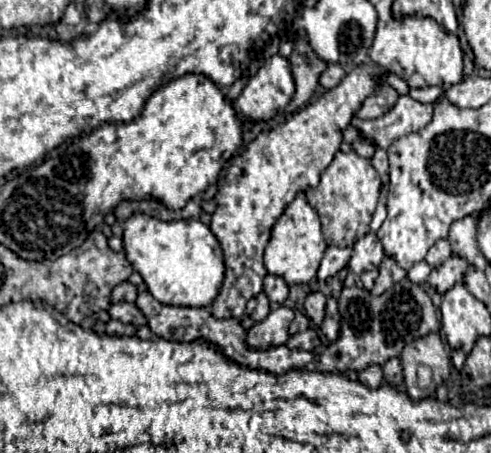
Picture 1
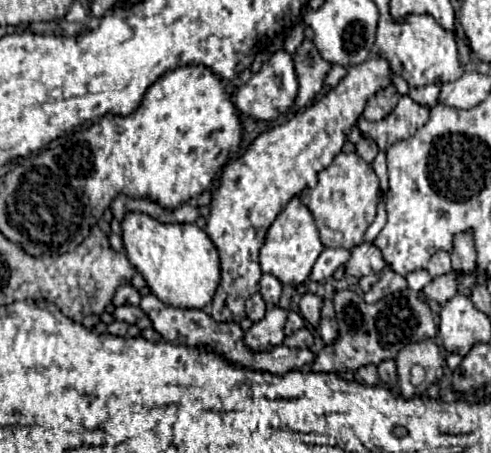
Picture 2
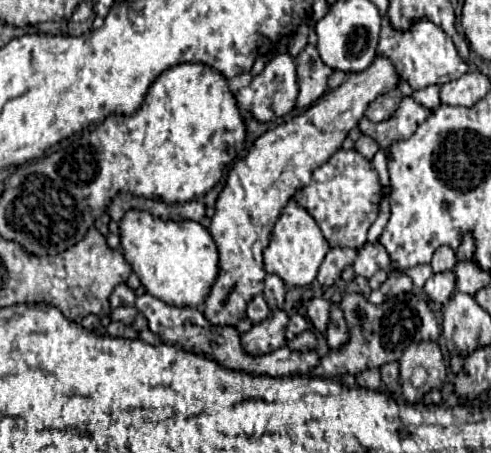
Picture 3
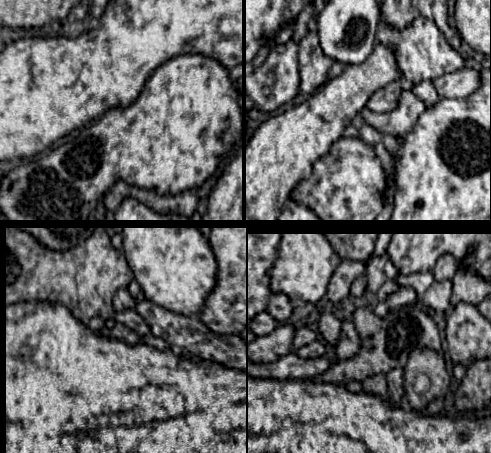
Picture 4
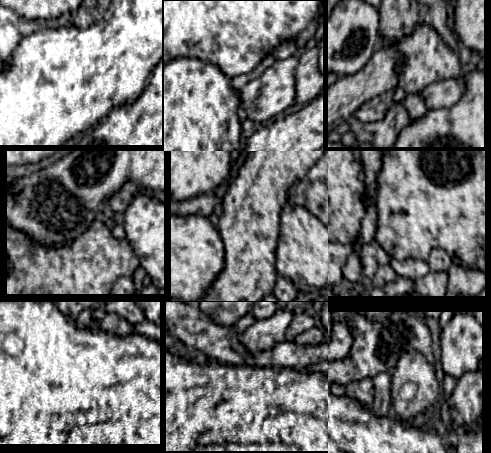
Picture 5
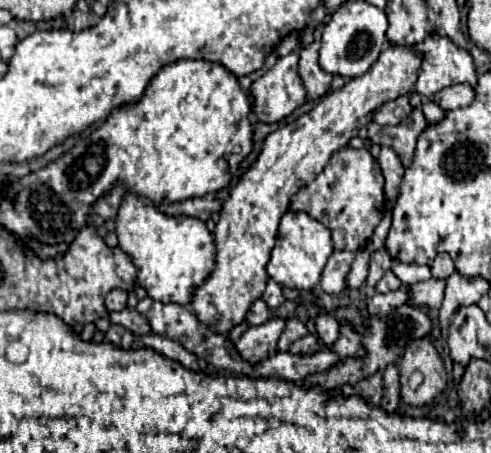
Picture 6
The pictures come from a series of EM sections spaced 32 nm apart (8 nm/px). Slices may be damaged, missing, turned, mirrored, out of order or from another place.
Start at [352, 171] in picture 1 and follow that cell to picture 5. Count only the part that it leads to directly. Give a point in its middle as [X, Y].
[328, 188]

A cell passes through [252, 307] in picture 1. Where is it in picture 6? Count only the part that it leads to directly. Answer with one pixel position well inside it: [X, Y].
[259, 313]

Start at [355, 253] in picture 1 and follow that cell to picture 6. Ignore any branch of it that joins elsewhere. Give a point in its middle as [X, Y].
[376, 271]

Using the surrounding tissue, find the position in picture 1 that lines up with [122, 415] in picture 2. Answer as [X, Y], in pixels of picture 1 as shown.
[122, 420]

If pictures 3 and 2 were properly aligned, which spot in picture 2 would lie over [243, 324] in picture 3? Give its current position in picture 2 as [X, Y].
[244, 324]

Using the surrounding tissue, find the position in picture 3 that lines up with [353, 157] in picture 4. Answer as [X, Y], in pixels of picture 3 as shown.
[352, 168]

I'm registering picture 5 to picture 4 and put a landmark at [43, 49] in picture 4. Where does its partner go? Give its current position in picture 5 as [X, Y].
[54, 42]

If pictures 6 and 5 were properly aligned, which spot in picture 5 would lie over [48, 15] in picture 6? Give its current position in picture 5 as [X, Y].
[56, 12]

